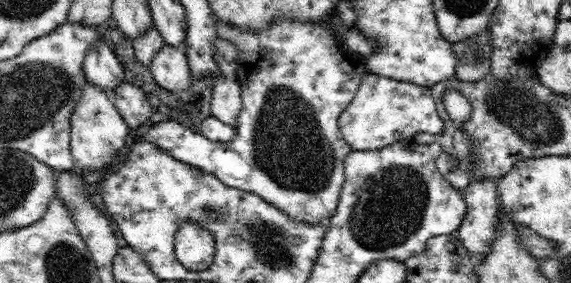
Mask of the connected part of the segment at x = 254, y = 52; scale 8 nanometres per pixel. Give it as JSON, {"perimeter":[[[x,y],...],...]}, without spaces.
{"perimeter":[[[282,17],[263,30],[240,30],[238,26],[229,25],[218,18],[216,24],[217,37],[236,45],[242,55],[242,59],[237,61],[236,81],[242,93],[242,107],[236,120],[234,139],[212,143],[204,134],[194,132],[176,120],[150,123],[137,137],[154,142],[178,161],[213,173],[224,185],[260,196],[291,219],[312,227],[326,224],[334,217],[345,180],[345,159],[352,151],[340,131],[338,120],[368,73],[365,58],[347,49],[338,37],[314,21],[303,23]]]}

